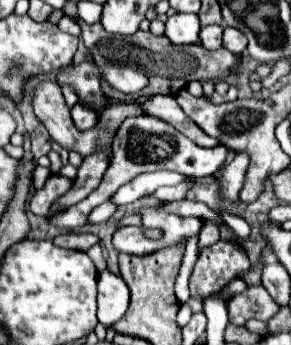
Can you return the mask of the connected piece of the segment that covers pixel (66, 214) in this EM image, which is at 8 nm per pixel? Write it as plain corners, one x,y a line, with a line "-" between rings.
136,116
136,118
126,118
122,122
122,126
116,132
116,138
112,142
112,162
100,182
100,186
82,202
78,202
76,206
70,206
68,210
64,210
62,214
50,218
50,222
54,226
60,228
78,228
88,224
88,216
90,212
112,198
112,194
126,182
130,182
132,178
136,178
142,172
154,172
154,170
174,170
180,172
184,176
192,176
192,178
208,178
212,176
226,160
226,146
216,146
216,148
202,148
196,146
190,138
186,138
184,134
176,132
174,126
170,126
168,122
156,118
156,116

